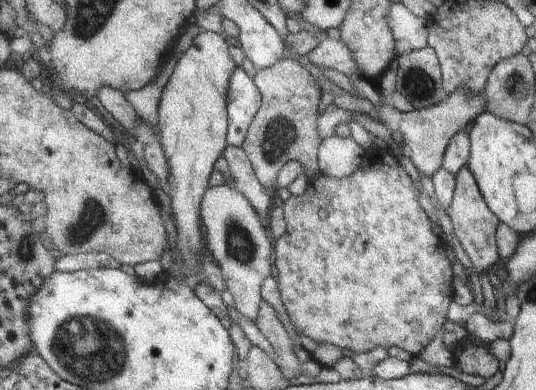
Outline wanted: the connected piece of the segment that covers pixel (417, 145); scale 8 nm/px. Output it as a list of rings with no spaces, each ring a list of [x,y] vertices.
[[[456,90],[448,94],[443,102],[423,110],[410,110],[402,113],[388,105],[375,107],[375,109],[378,110],[378,115],[386,129],[402,133],[401,141],[405,144],[406,155],[417,172],[424,177],[431,177],[441,166],[443,153],[450,137],[457,131],[463,130],[466,123],[473,122],[478,114],[484,112],[485,104],[481,95],[470,96]]]

